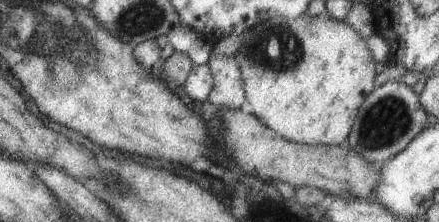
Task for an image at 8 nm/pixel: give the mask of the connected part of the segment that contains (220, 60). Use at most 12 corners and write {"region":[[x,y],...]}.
{"region":[[210,55],[216,109],[246,109],[244,81],[234,57]]}

